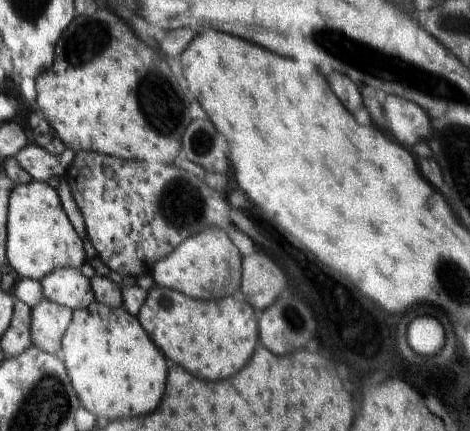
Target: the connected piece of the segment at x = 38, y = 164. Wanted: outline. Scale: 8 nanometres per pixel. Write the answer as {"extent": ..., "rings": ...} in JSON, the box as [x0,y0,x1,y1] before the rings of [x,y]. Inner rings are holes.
{"extent":[16,143,74,183],"rings":[[[28,143],[16,156],[17,164],[29,173],[34,181],[48,183],[52,176],[62,177],[73,161],[74,153],[69,149],[60,156],[52,156],[39,146]]]}

